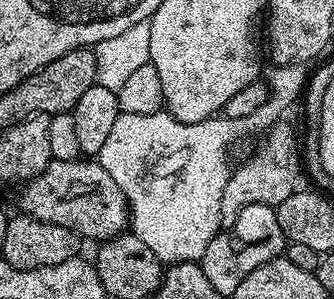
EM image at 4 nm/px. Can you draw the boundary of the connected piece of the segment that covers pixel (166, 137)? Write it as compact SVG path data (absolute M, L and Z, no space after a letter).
M292 63L282 67L274 66L273 72L267 78L269 99L255 109L246 119L226 119L214 117L184 123L170 115L168 110L162 109L159 113L121 113L115 121L111 133L107 136L107 142L99 156L99 162L129 202L131 212L131 231L161 258L162 264L171 263L195 263L204 256L204 250L210 245L212 239L222 230L221 214L219 213L219 201L223 198L223 185L227 185L231 162L229 163L229 146L240 135L248 131L257 130L264 132L282 118L284 111L293 107L296 99L302 98L307 86L307 67L304 63Z

